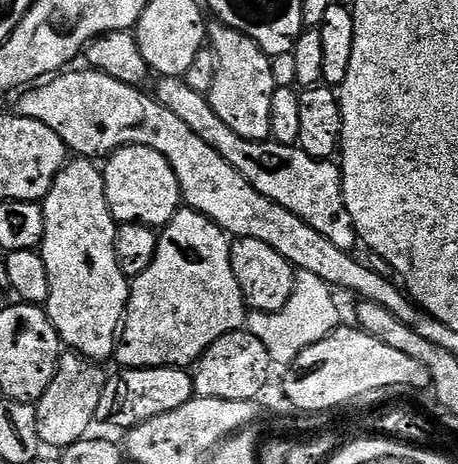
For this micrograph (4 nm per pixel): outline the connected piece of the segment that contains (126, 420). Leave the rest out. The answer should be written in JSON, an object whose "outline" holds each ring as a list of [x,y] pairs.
{"outline":[[[167,365],[166,367],[146,367],[145,369],[119,370],[117,377],[109,376],[104,383],[102,399],[98,403],[96,421],[105,421],[116,429],[127,431],[166,415],[166,411],[178,411],[184,403],[192,400],[192,373],[187,368]]]}

